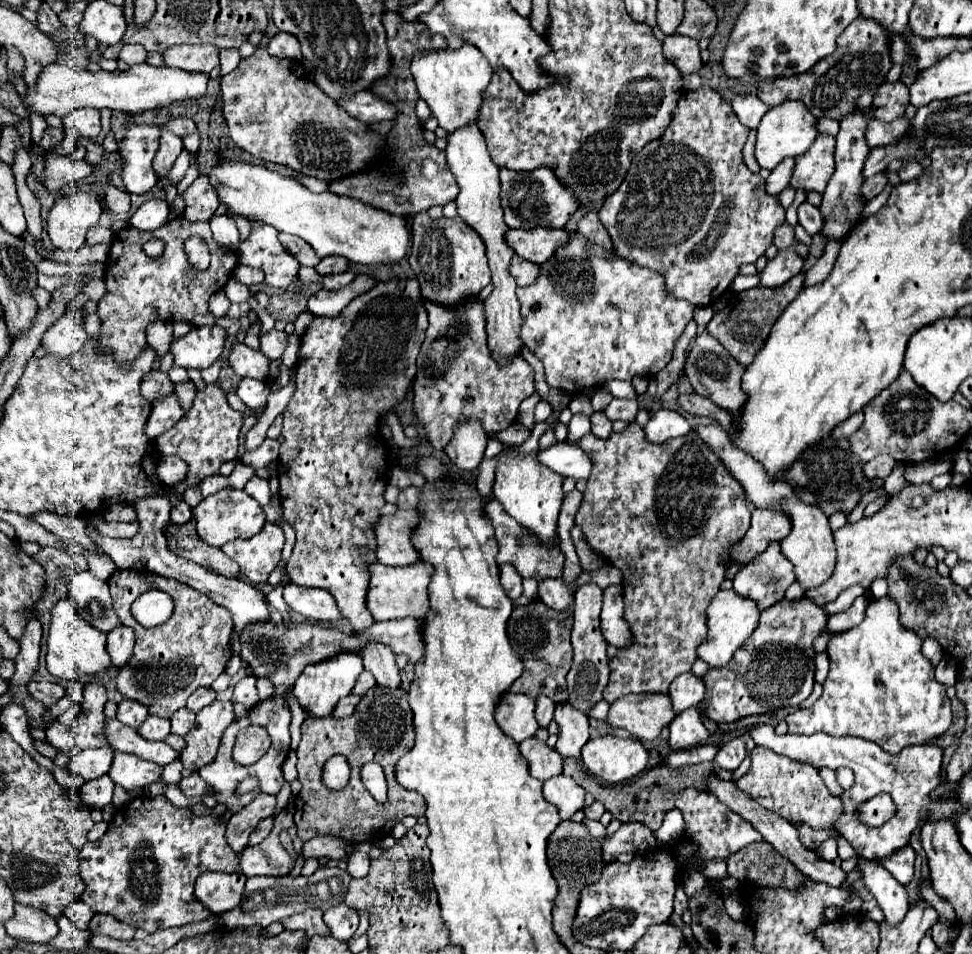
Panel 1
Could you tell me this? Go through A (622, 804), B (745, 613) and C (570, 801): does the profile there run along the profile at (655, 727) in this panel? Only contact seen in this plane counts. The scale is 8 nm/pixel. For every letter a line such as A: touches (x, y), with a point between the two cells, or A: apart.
A: apart
B: apart
C: apart

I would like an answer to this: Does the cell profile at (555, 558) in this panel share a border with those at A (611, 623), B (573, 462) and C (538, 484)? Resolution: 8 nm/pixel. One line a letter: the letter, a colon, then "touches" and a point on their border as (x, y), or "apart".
A: apart
B: apart
C: touches (521, 526)

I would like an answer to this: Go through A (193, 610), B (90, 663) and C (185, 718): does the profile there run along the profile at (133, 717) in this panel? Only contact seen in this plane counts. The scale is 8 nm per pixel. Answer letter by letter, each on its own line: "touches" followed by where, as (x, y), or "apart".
A: touches (138, 702)
B: apart
C: apart

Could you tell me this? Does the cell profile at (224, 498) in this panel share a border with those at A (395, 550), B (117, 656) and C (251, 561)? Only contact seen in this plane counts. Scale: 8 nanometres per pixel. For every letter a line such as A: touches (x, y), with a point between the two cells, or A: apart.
A: apart
B: apart
C: touches (245, 538)

